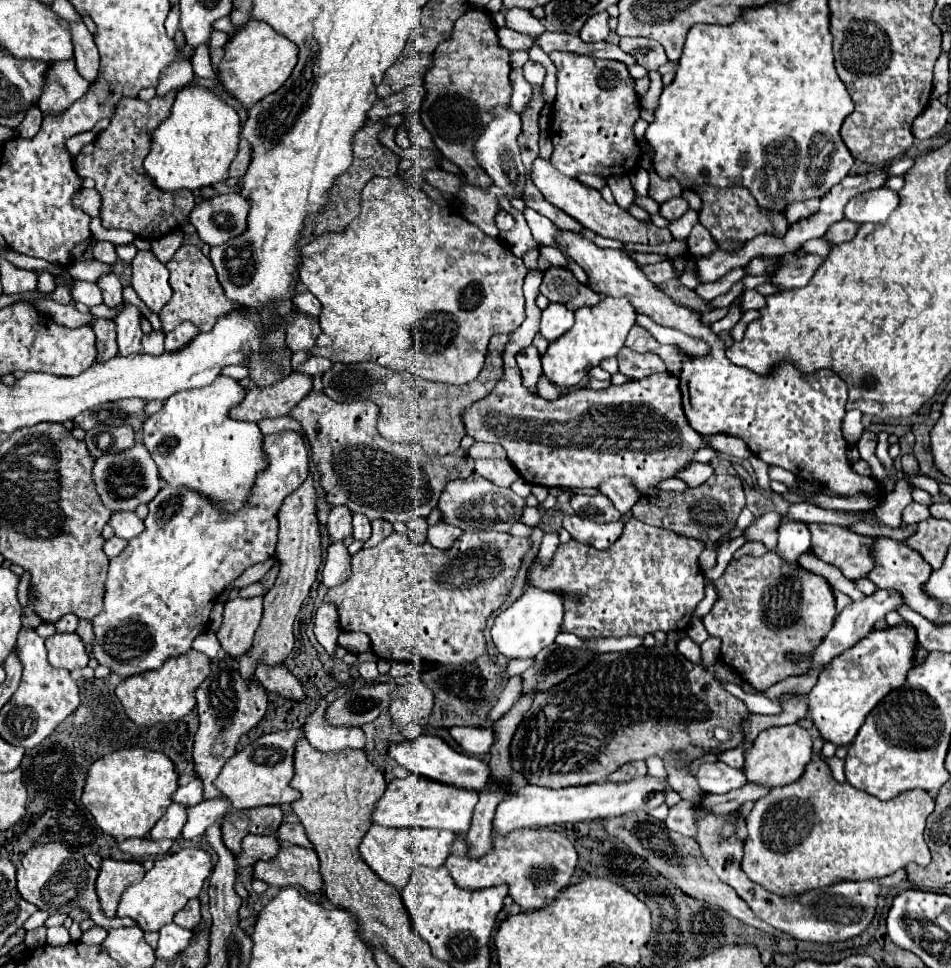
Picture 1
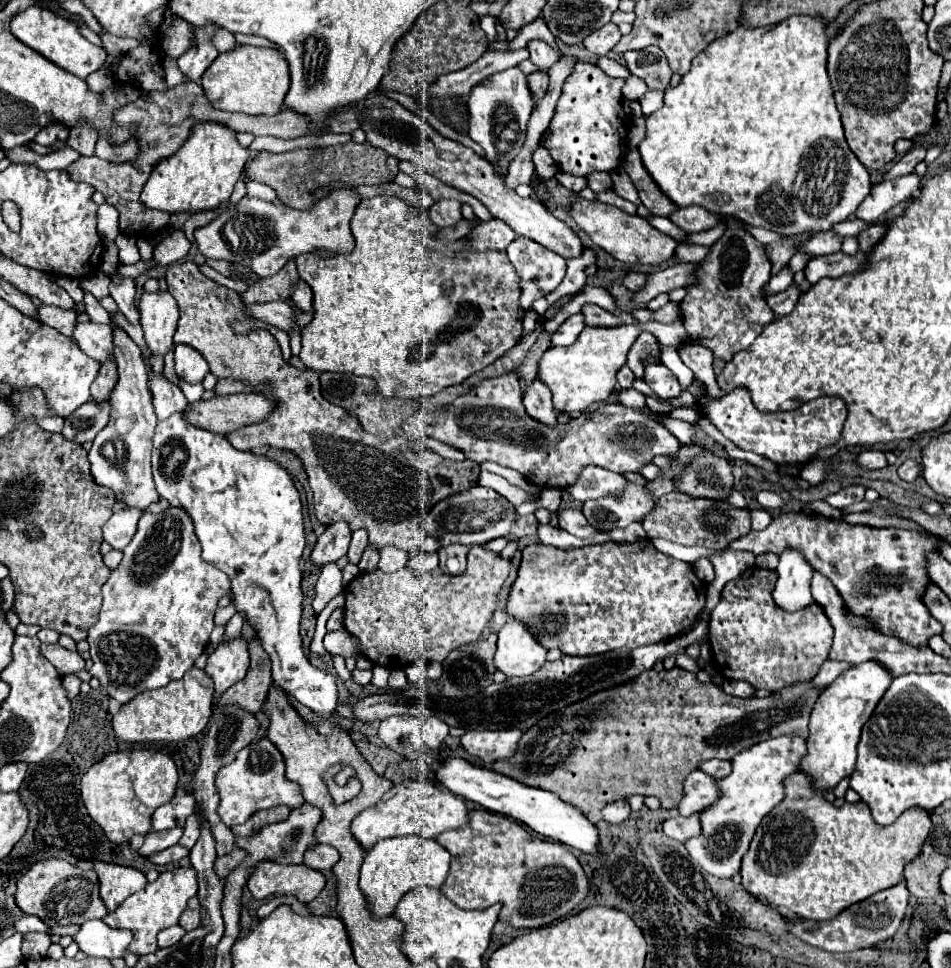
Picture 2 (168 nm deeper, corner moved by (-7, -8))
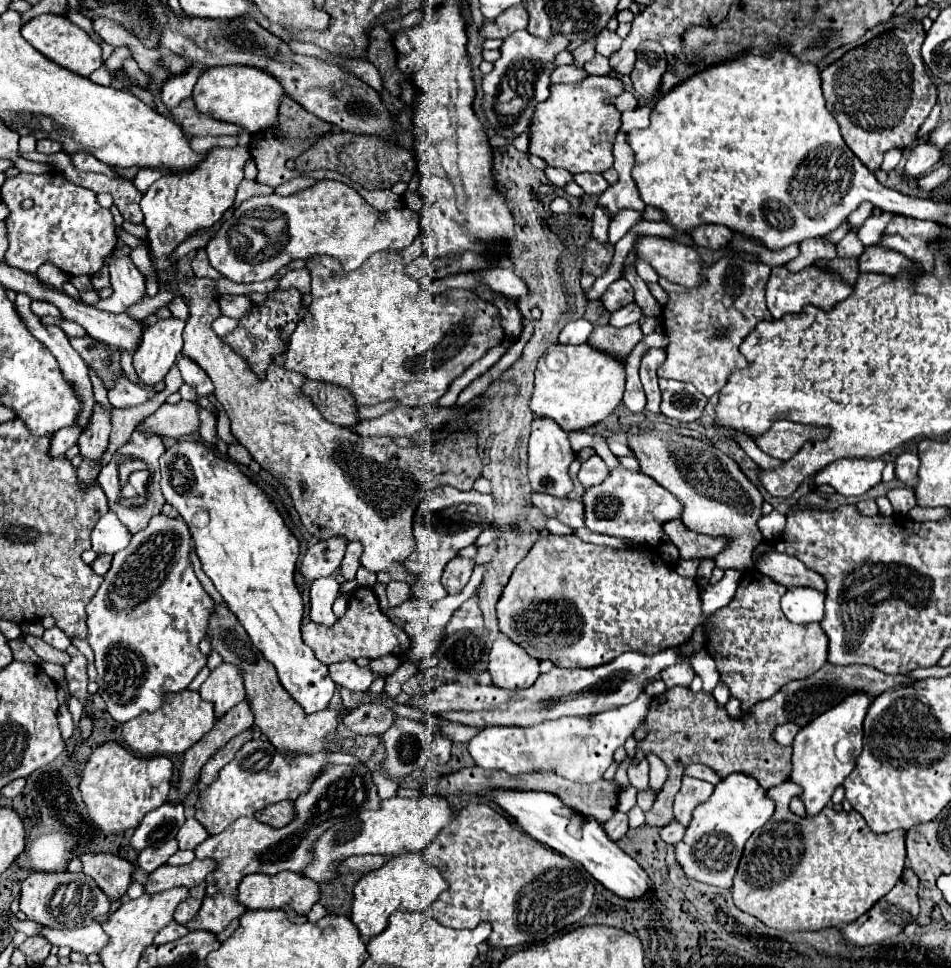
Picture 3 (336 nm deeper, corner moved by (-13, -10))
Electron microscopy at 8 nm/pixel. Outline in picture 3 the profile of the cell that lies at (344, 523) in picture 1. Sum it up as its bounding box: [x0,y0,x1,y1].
[301,535,347,581]

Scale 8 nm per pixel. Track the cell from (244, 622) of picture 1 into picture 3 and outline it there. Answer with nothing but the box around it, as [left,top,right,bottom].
[199,663,245,717]

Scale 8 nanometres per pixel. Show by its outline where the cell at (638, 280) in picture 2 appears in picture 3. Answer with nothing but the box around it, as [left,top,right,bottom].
[603,279,633,313]

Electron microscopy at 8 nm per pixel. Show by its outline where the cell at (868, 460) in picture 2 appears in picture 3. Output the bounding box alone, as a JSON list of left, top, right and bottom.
[815,459,883,495]

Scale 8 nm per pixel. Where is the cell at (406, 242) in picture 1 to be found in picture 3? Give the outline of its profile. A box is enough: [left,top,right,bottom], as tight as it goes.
[285,249,503,407]

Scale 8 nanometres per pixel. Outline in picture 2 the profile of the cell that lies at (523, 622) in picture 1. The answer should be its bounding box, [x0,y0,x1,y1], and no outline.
[495,619,547,677]

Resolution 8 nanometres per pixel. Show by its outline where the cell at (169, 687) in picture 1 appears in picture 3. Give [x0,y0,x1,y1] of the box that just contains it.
[123,691,215,755]

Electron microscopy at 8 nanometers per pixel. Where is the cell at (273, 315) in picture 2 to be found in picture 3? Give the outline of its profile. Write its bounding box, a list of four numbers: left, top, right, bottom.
[219,295,255,319]

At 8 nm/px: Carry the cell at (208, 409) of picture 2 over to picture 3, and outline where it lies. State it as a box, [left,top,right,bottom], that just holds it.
[141,401,199,439]

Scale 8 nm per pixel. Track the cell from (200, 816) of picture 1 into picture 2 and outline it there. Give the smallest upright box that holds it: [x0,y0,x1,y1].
[179,815,199,849]

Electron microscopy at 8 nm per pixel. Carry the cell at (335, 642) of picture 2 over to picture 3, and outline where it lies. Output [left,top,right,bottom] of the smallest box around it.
[309,575,339,627]

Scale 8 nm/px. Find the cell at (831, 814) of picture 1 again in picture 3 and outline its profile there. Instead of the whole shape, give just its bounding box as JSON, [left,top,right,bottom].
[733,781,905,931]

